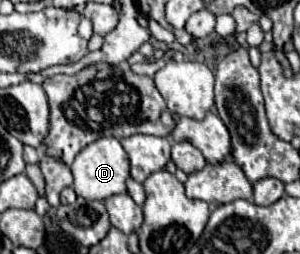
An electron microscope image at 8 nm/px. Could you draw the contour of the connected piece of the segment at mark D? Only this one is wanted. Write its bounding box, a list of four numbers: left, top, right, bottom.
[72,136,130,200]

